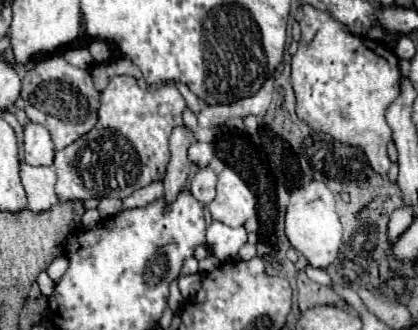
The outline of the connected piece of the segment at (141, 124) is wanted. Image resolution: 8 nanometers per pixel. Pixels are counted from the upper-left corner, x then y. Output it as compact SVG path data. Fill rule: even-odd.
M114 76L104 92L100 92L100 108L98 108L98 124L86 134L80 136L74 144L56 152L54 170L58 176L56 194L60 202L74 200L90 200L90 198L128 198L134 190L144 188L152 182L164 180L166 164L170 160L168 138L172 128L182 126L182 112L186 102L174 84L156 88L156 90L140 90L132 76Z

